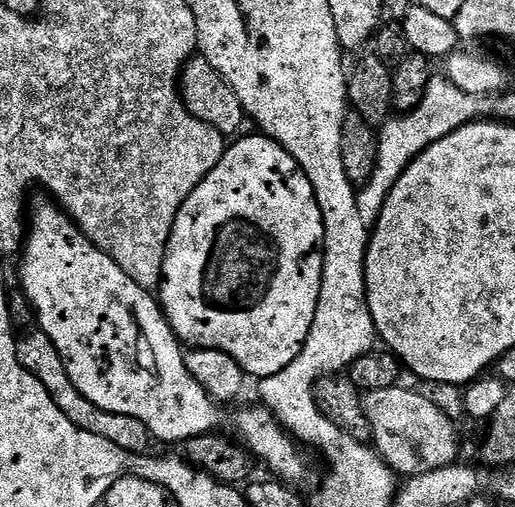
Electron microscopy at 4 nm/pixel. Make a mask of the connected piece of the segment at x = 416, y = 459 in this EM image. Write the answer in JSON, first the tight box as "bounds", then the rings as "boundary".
{"bounds":[363,388,460,479],"boundary":[[[404,388],[363,394],[368,426],[372,429],[371,440],[380,458],[404,479],[426,469],[457,464],[460,437],[456,434],[455,423],[430,398]]]}

